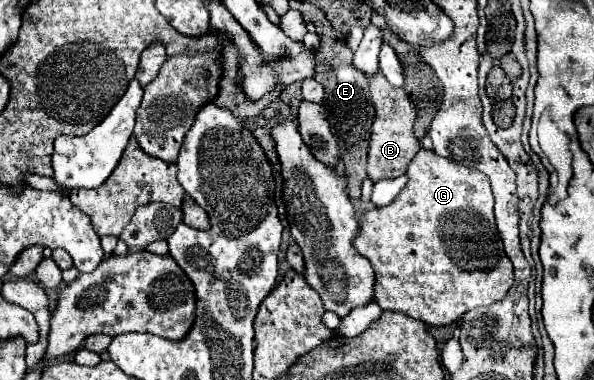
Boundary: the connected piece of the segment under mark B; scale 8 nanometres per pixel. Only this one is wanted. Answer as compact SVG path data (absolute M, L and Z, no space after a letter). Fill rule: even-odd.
M379 71L375 77L369 77L369 91L371 99L375 105L375 119L373 119L373 129L371 129L371 139L369 139L369 157L367 157L367 173L373 181L379 179L393 179L399 175L405 175L407 165L411 159L417 155L421 149L415 133L413 133L413 123L417 117L417 109L407 97L403 87L393 87Z

